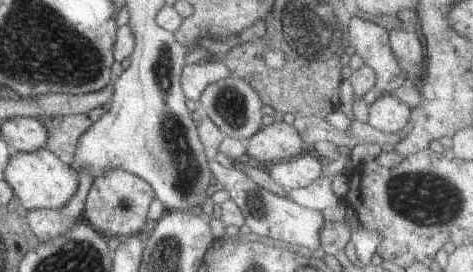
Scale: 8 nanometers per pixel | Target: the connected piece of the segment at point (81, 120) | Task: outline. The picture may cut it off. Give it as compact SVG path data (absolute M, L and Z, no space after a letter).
M103 108L85 114L45 118L42 124L48 132L45 149L50 150L62 163L72 164L80 136L105 114Z

